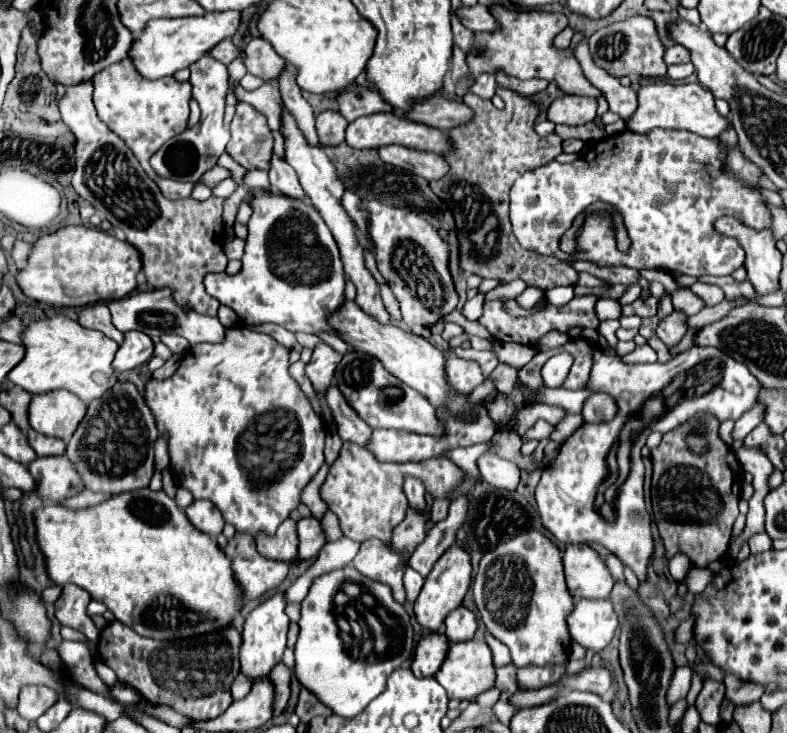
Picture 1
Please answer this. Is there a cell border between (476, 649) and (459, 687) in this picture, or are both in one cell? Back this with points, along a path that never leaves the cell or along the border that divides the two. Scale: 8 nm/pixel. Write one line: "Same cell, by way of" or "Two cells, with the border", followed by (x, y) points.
Same cell, by way of (473, 669)

